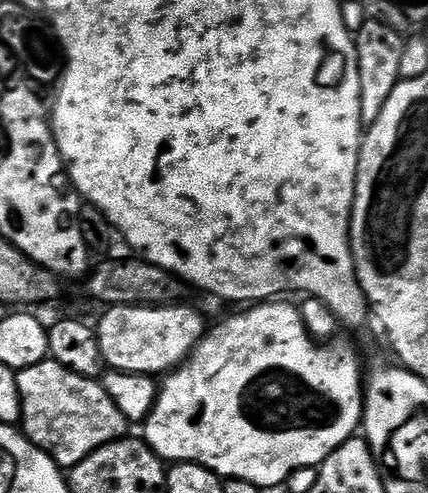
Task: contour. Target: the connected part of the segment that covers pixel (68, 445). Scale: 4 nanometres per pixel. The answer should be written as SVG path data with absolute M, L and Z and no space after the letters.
M46 360L16 371L21 397L20 429L25 437L47 452L62 468L78 466L91 452L126 437L130 422L115 408L111 396L96 378L79 375L63 364Z

